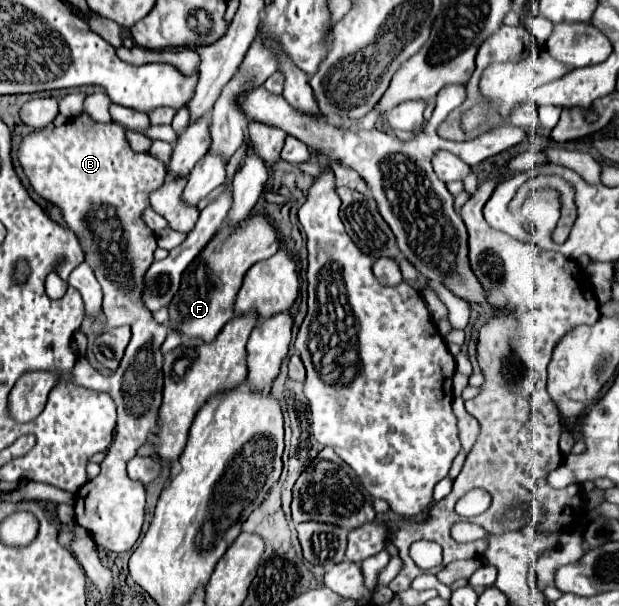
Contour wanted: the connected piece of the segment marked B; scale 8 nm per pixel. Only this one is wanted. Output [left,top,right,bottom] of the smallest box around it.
[18,114,168,552]

